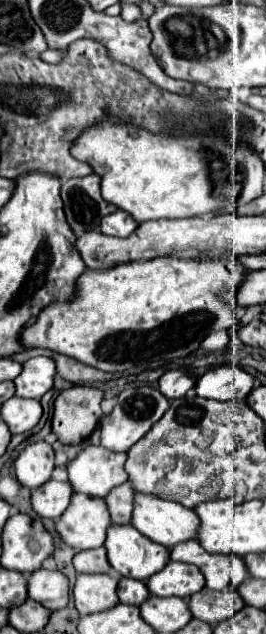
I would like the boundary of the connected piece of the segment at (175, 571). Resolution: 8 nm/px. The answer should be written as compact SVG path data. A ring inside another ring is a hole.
M168 561L168 565L148 579L148 589L156 597L182 597L198 593L204 587L204 575L196 565Z

